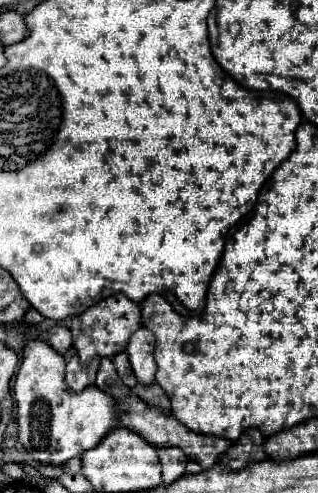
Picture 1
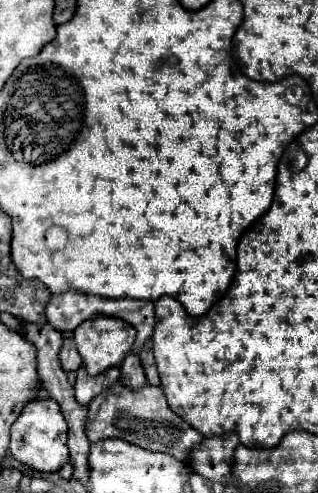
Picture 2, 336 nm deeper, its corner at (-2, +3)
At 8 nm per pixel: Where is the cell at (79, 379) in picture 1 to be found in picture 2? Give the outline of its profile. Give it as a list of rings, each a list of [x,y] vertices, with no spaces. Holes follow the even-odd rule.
[[[80,367],[76,373],[78,373],[78,379],[76,379],[74,391],[76,391],[76,401],[82,403],[82,405],[88,405],[98,393],[102,393],[104,389],[114,385],[118,381],[118,377],[120,377],[118,367],[110,367],[108,371],[100,373],[96,377],[90,377],[84,367]]]

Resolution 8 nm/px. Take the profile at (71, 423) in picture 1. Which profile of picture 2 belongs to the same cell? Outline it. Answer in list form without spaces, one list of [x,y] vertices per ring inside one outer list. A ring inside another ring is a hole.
[[[38,399],[28,403],[16,423],[12,425],[12,439],[10,439],[10,453],[22,465],[40,471],[40,473],[54,473],[68,461],[68,445],[66,445],[66,421],[60,413],[60,407],[54,399]]]

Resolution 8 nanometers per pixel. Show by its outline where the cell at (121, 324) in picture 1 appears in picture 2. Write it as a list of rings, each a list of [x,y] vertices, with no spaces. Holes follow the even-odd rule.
[[[94,317],[84,321],[74,331],[78,353],[90,375],[98,375],[108,367],[122,363],[124,355],[132,351],[136,330],[116,317]]]

